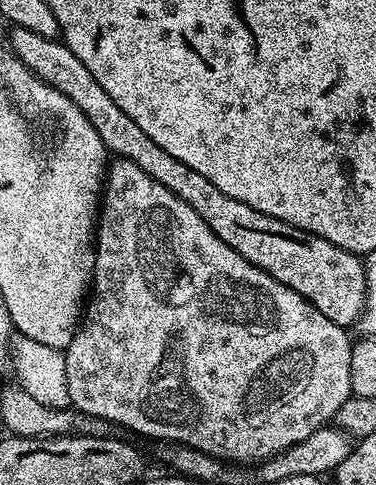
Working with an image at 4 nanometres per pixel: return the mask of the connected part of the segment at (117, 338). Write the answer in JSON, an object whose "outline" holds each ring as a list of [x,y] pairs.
{"outline":[[[116,158],[107,167],[102,191],[102,201],[98,211],[96,227],[96,263],[92,273],[90,297],[82,321],[74,340],[70,340],[68,349],[63,351],[66,360],[66,388],[70,388],[70,403],[75,409],[99,418],[102,422],[111,422],[113,427],[125,426],[144,438],[160,438],[161,443],[189,446],[198,452],[206,452],[229,464],[259,464],[266,458],[273,458],[286,448],[306,440],[315,430],[329,425],[335,419],[338,408],[353,397],[350,384],[350,352],[353,339],[348,338],[345,327],[326,320],[314,304],[307,302],[294,288],[286,288],[274,276],[262,272],[250,260],[238,256],[230,244],[218,240],[210,232],[210,224],[186,204],[178,200],[170,188],[162,188],[154,176],[146,176],[138,164],[125,158]]]}

